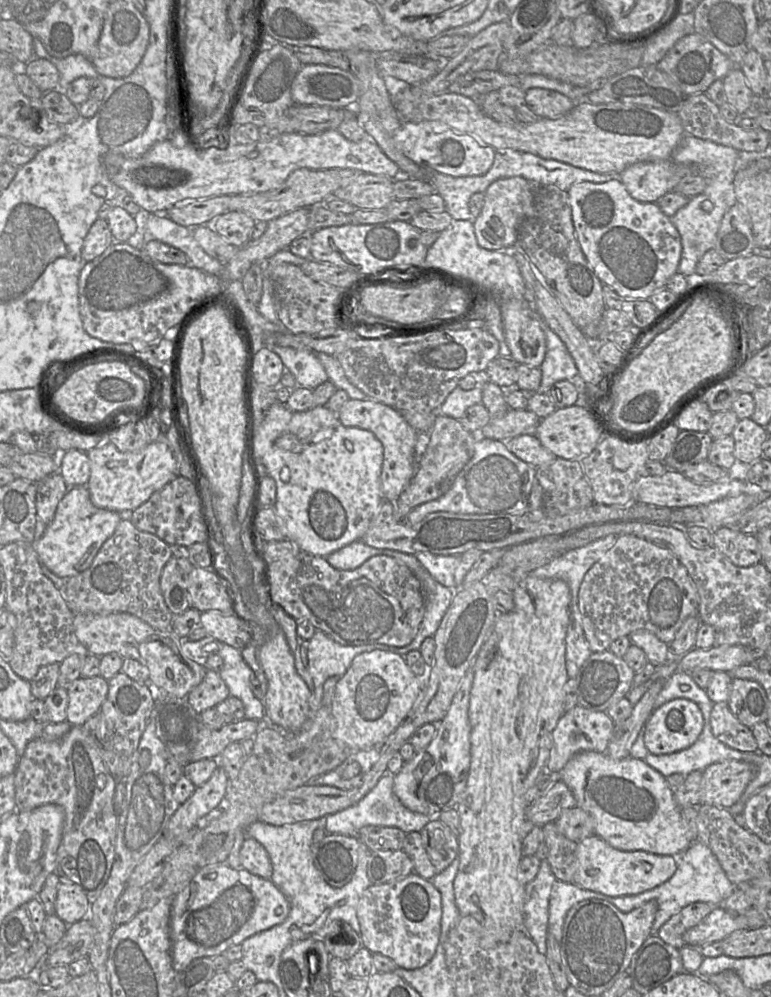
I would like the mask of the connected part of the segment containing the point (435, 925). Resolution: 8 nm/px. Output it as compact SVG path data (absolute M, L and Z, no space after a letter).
M416 873L381 885L370 885L357 905L362 947L390 958L397 966L414 970L434 956L441 929L441 895L432 882Z

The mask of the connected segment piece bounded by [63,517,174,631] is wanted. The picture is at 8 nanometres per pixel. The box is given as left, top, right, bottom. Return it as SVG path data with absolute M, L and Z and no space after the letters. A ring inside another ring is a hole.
M122 517L91 565L68 578L63 585L63 597L73 614L129 613L154 629L170 631L174 615L161 593L160 576L171 556L166 542L154 534L138 530L130 519Z

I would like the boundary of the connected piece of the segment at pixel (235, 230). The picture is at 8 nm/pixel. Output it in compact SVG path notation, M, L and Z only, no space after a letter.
M228 211L218 216L212 223L213 229L229 244L237 248L250 241L256 221L239 211Z

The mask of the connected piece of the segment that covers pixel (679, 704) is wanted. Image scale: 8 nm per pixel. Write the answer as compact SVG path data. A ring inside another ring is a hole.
M674 699L652 712L643 728L644 743L651 754L679 752L697 741L703 726L703 714L695 702Z

